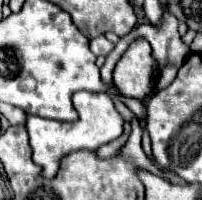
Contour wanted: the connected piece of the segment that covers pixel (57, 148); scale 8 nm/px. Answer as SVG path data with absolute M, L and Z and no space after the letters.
M78 91L72 96L72 102L78 113L78 121L74 121L74 123L60 123L60 121L28 115L26 129L28 129L30 145L32 145L32 151L34 151L32 159L34 159L36 165L42 167L42 175L46 179L52 179L56 175L56 171L60 167L60 159L64 155L68 155L72 151L80 151L80 149L94 151L100 145L110 143L110 141L114 141L122 135L124 119L106 93Z

